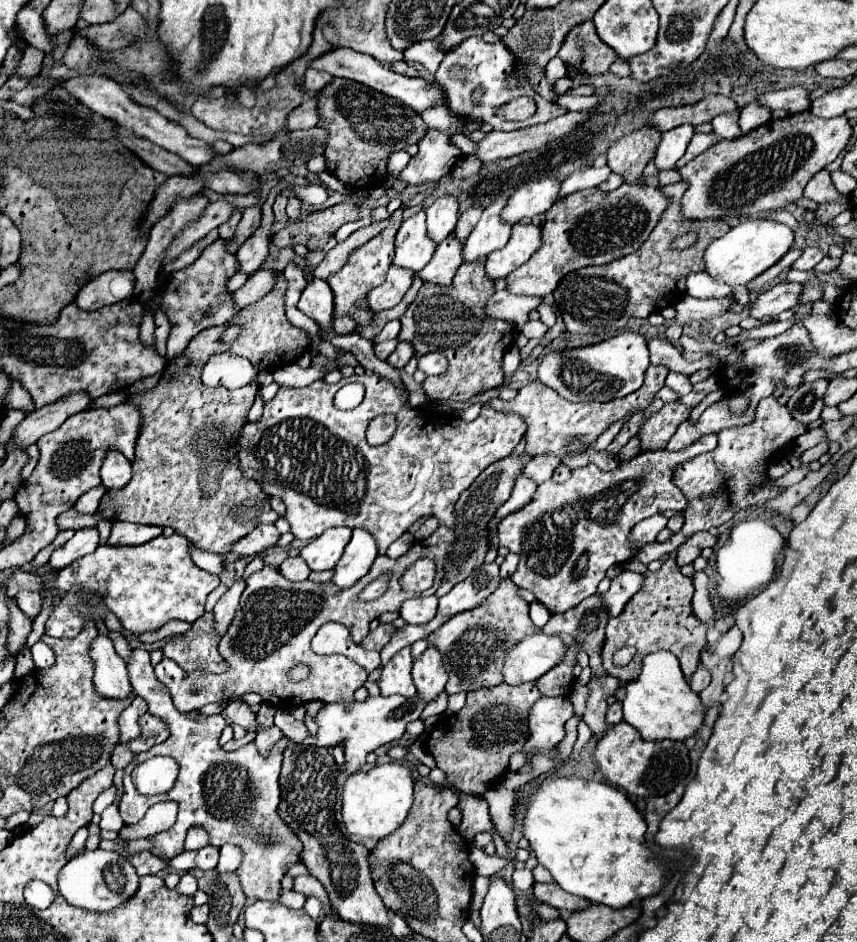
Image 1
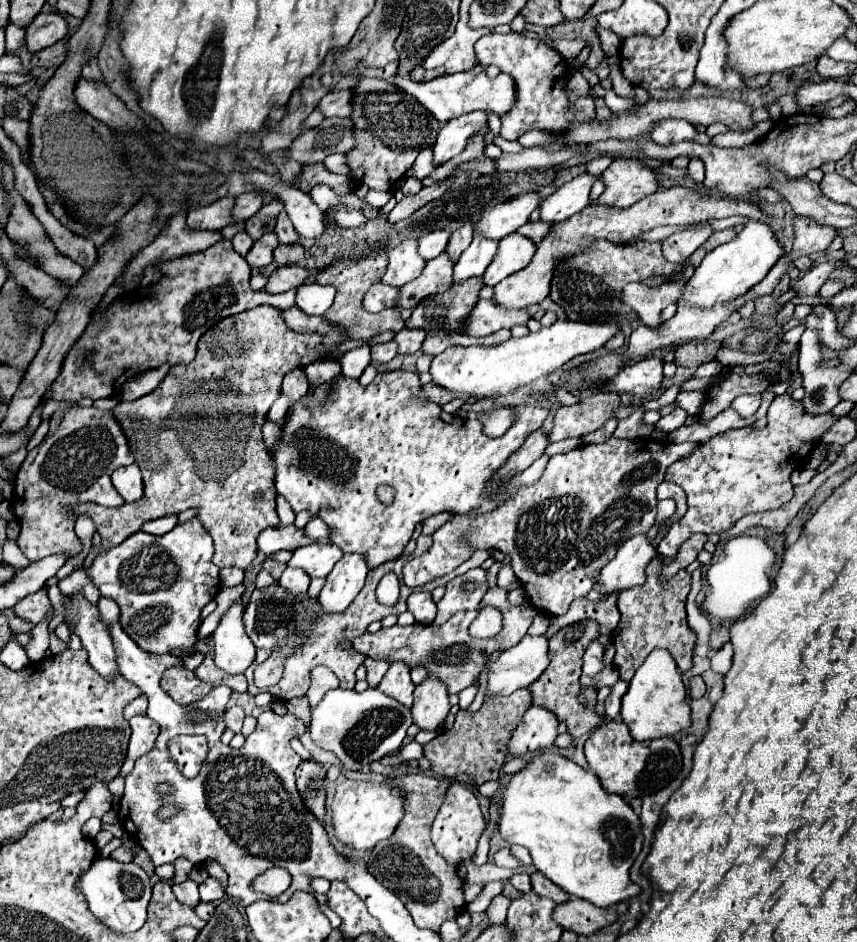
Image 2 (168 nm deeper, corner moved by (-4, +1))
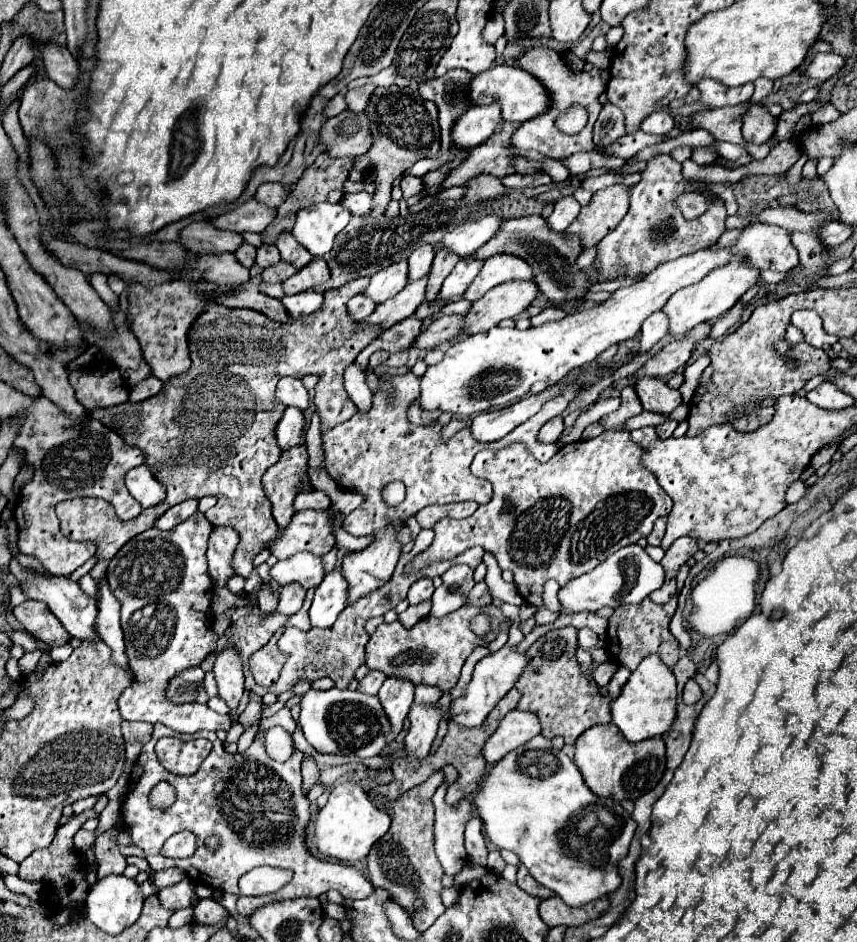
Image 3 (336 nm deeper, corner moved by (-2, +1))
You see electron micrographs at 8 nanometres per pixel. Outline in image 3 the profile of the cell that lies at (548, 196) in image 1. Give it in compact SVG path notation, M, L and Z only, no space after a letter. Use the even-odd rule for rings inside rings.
M484 215L476 221L466 221L462 225L458 225L454 231L446 233L444 239L436 245L436 249L446 247L446 249L458 253L460 257L472 255L476 249L480 249L484 243L488 243L488 239L492 239L492 235L496 235L502 221L504 219L500 215Z

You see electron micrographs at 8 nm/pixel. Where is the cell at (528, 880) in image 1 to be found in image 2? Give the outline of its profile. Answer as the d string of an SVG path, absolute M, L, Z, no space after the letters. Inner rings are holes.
M516 871L512 877L510 877L510 883L520 891L520 893L530 893L530 877L528 877L528 873L524 873L524 871Z

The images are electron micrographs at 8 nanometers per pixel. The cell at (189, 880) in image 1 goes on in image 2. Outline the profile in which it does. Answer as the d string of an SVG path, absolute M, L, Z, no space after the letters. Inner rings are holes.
M184 881L180 885L172 885L172 893L176 895L176 899L184 905L198 905L200 903L200 895L198 895L198 883L194 881Z

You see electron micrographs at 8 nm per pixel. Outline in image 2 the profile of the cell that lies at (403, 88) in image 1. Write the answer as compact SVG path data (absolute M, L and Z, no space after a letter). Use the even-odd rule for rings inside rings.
M478 65L470 71L464 73L452 73L452 75L444 75L438 77L434 81L426 81L426 83L414 83L408 75L394 77L394 83L398 83L398 87L404 87L406 93L410 93L412 97L416 97L440 123L448 123L460 115L466 115L470 111L482 109L482 111L492 111L498 117L506 115L514 103L516 103L516 85L514 79L506 73L500 73L498 77L490 79L486 75L486 67Z

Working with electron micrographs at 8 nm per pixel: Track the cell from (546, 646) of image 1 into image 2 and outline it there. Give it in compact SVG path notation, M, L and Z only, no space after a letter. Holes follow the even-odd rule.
M524 635L518 645L502 651L498 659L490 663L486 699L528 687L542 675L548 661L548 639Z

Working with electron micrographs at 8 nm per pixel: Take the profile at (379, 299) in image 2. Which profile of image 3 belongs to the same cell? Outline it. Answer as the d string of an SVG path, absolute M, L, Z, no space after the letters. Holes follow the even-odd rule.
M362 293L348 301L348 311L354 321L364 321L368 315L372 315L374 309L376 309L376 303L372 303L372 299L368 299Z

